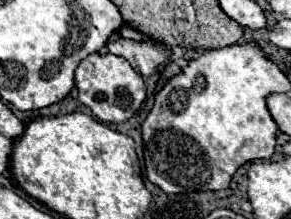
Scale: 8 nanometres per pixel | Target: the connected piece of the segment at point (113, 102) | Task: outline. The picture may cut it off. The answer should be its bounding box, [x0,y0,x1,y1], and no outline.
[75,54,145,122]

